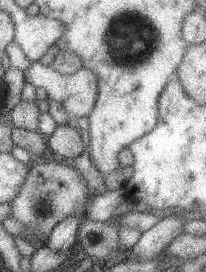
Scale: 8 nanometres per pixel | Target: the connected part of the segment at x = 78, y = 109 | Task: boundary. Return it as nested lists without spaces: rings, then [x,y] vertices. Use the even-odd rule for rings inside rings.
[[[33,62],[25,71],[23,71],[25,83],[29,83],[35,87],[41,87],[45,90],[46,97],[51,101],[58,103],[69,117],[79,118],[88,116],[95,105],[97,99],[97,79],[95,75],[83,67],[79,68],[75,73],[61,75],[57,73],[50,65],[44,66],[39,62]]]

